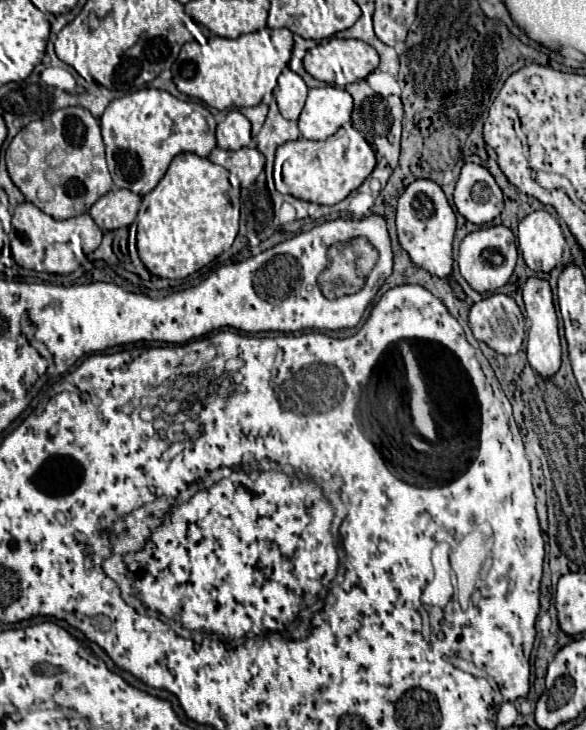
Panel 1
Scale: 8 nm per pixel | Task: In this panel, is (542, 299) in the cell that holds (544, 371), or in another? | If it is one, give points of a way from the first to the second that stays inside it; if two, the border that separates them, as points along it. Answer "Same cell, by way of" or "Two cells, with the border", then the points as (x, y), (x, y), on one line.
Same cell, by way of (534, 335)

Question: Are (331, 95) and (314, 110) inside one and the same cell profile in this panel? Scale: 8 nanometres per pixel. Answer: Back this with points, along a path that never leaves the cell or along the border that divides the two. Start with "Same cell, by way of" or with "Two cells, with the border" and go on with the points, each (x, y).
Same cell, by way of (324, 106)

